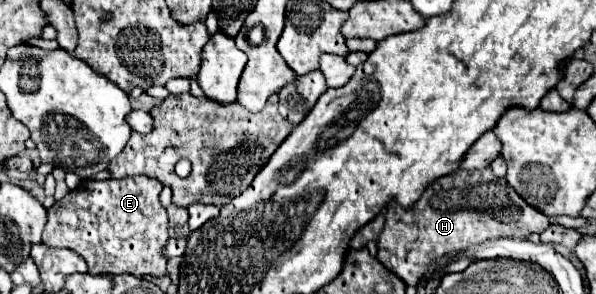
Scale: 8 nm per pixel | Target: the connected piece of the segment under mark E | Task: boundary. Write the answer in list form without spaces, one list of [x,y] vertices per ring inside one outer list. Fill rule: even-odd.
[[[149,176],[87,180],[47,210],[43,244],[69,248],[89,266],[89,274],[131,274],[135,278],[169,274],[165,256],[169,218],[159,202],[163,184]],[[157,258],[157,262],[153,262]]]

